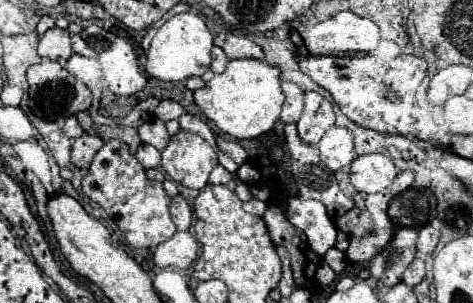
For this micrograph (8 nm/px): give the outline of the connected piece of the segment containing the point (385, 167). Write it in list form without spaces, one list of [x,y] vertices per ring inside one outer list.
[[[365,154],[365,156],[357,156],[357,158],[351,162],[351,166],[345,166],[345,168],[342,168],[335,173],[335,178],[337,179],[341,190],[343,190],[343,186],[341,186],[341,176],[339,176],[341,172],[345,172],[349,184],[355,186],[355,190],[351,192],[351,196],[353,196],[353,194],[355,194],[355,196],[359,194],[359,196],[363,198],[363,206],[365,206],[365,198],[367,198],[369,194],[383,192],[383,190],[395,180],[395,176],[397,176],[399,170],[395,168],[393,160],[391,160],[389,156],[385,156],[385,154]]]

